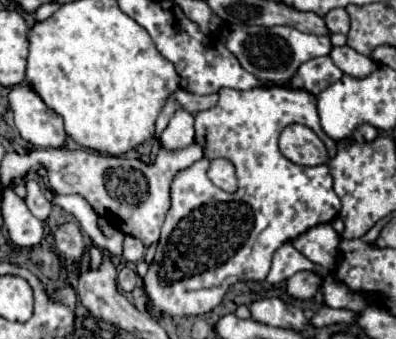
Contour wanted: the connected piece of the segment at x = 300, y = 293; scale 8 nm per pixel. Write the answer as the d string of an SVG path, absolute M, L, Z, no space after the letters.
M299 271L291 279L287 279L287 293L297 299L311 299L321 285L323 285L323 279L319 273Z

